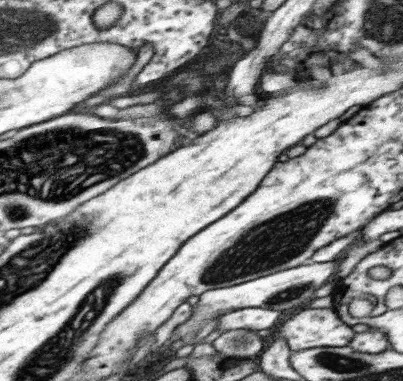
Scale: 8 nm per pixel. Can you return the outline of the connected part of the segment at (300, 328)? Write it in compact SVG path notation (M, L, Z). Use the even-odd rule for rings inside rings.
M303 308L275 329L268 340L286 340L290 351L312 347L344 347L354 337L354 330L338 319L330 308Z

